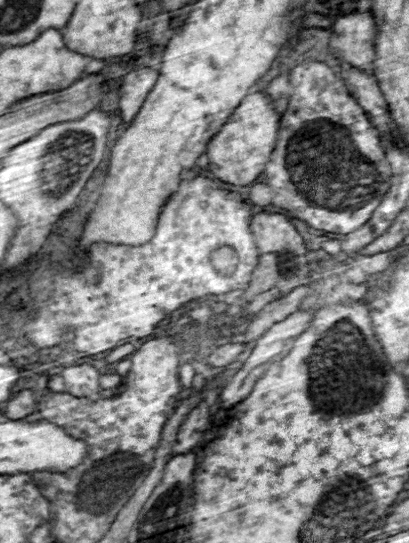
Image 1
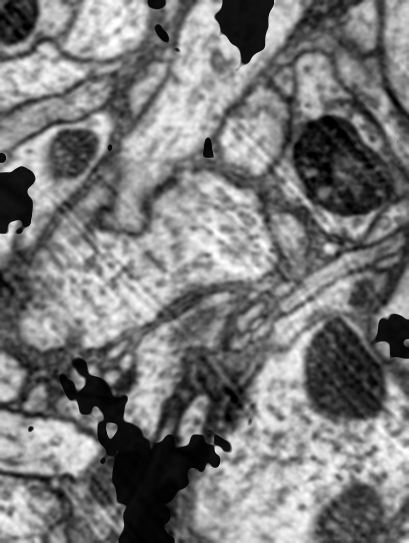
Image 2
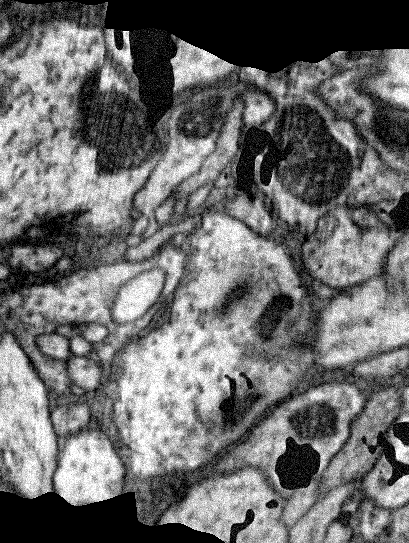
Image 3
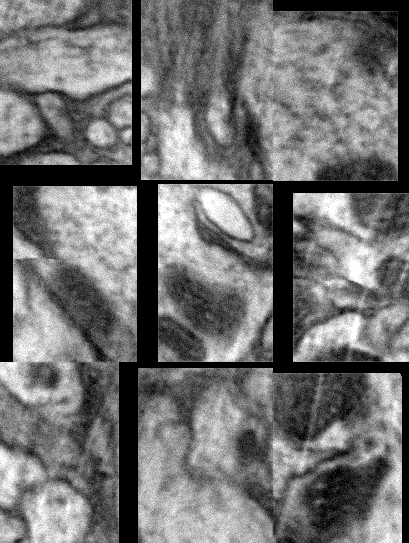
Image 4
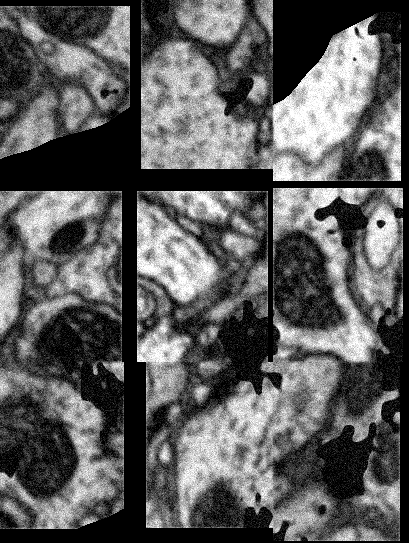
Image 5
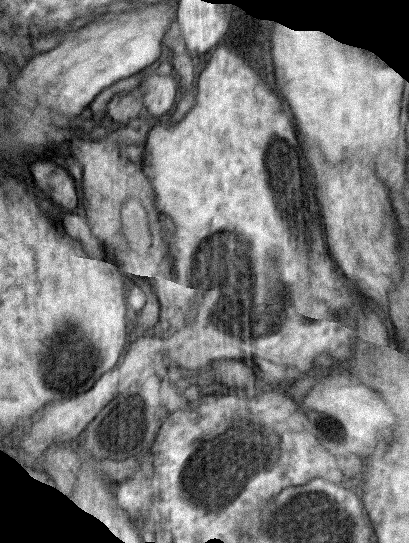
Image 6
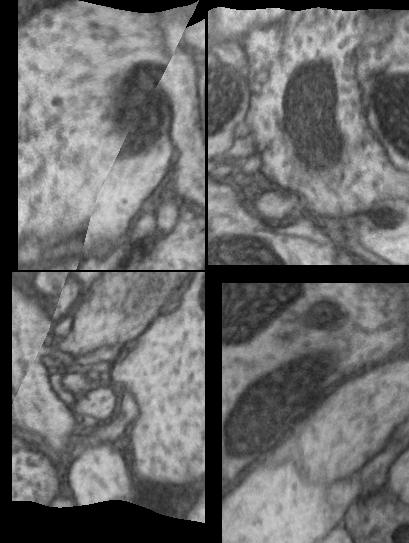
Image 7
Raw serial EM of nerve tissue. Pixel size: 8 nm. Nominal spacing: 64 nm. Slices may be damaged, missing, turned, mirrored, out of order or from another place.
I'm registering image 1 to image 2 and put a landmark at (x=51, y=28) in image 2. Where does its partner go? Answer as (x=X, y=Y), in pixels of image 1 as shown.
(x=58, y=13)

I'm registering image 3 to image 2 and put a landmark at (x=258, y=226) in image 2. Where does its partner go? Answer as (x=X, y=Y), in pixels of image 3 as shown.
(x=251, y=244)

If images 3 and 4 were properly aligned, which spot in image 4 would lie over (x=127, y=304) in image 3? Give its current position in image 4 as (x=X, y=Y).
(x=217, y=204)

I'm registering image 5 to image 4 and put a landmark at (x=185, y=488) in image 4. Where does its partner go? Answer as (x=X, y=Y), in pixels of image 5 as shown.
(x=1, y=218)

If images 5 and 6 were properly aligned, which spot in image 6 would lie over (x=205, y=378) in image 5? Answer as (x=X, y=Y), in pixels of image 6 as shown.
(x=70, y=208)

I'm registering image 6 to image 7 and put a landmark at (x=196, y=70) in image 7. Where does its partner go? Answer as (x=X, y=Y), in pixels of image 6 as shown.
(x=79, y=433)

